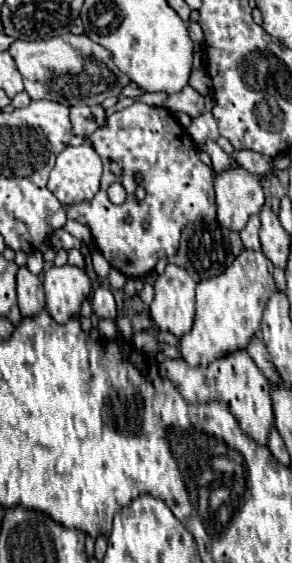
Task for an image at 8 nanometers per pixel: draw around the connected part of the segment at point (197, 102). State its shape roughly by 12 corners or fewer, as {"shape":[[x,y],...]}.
{"shape":[[185,85],[171,93],[165,109],[191,117],[203,111],[203,97]]}

